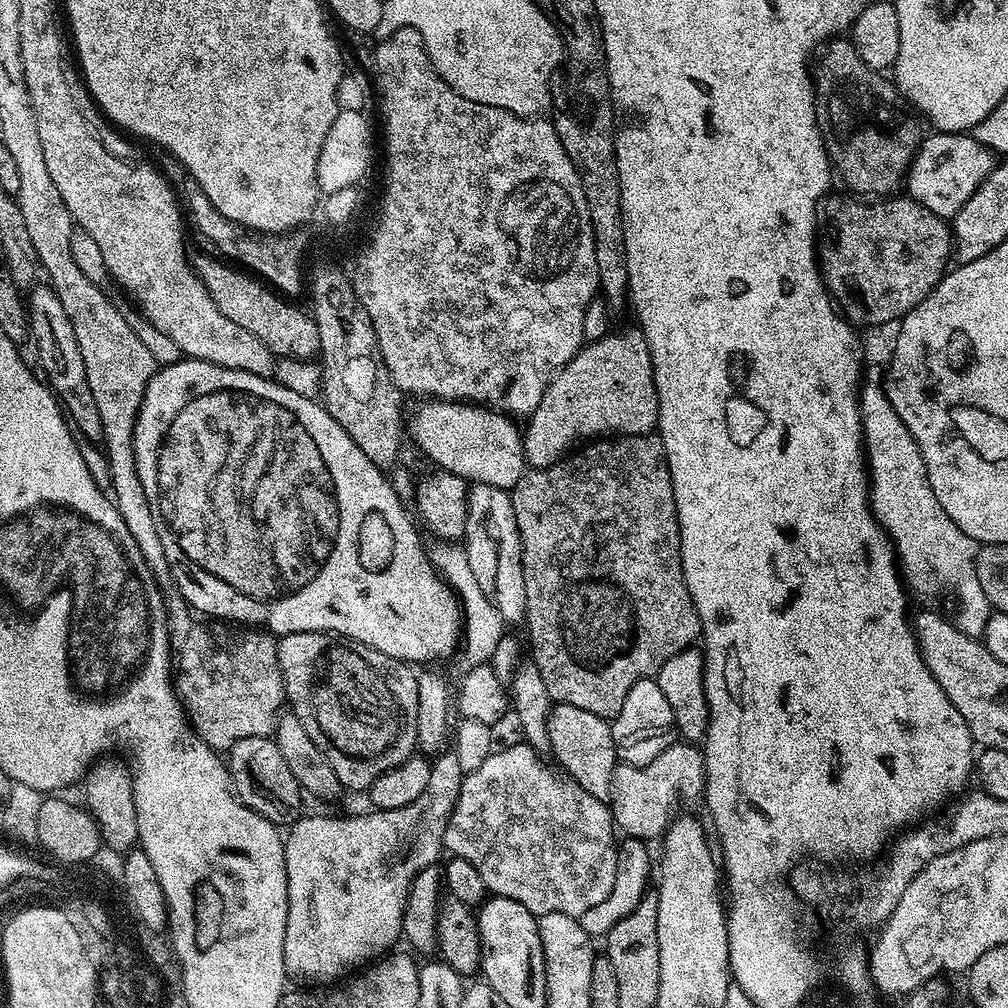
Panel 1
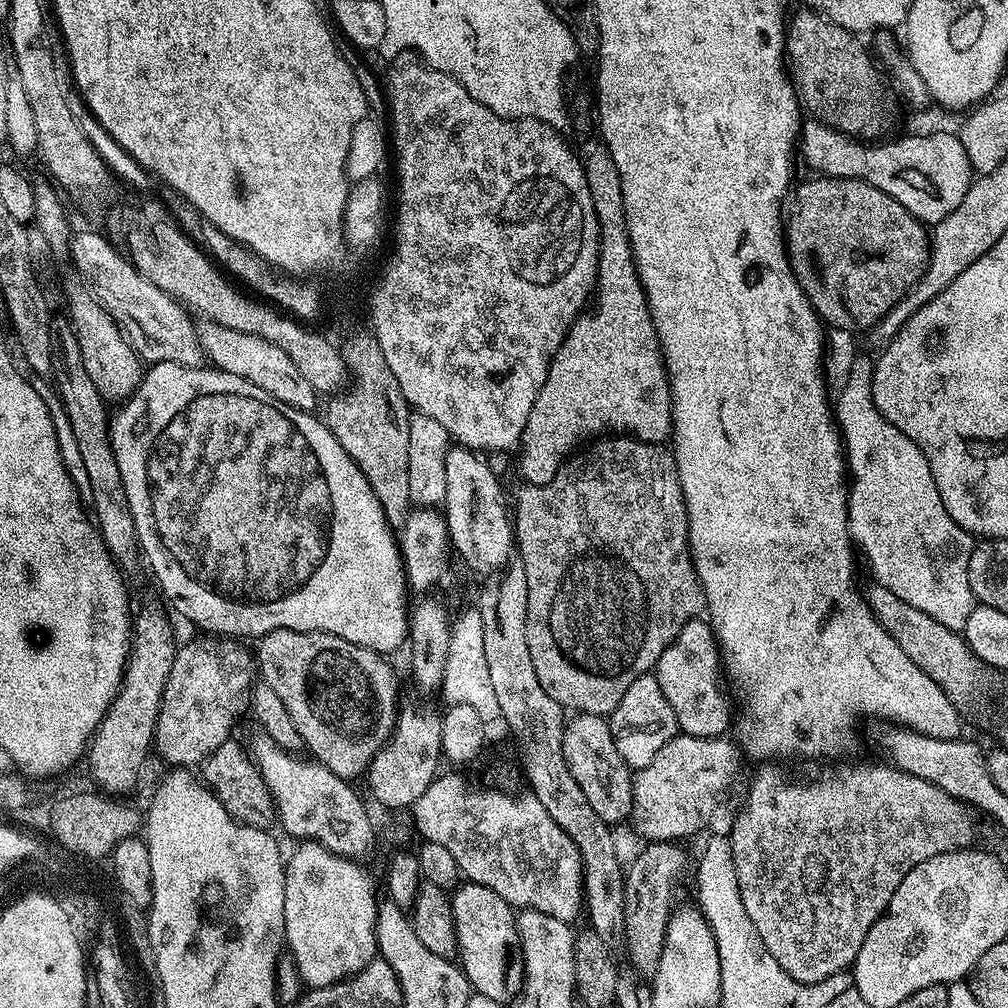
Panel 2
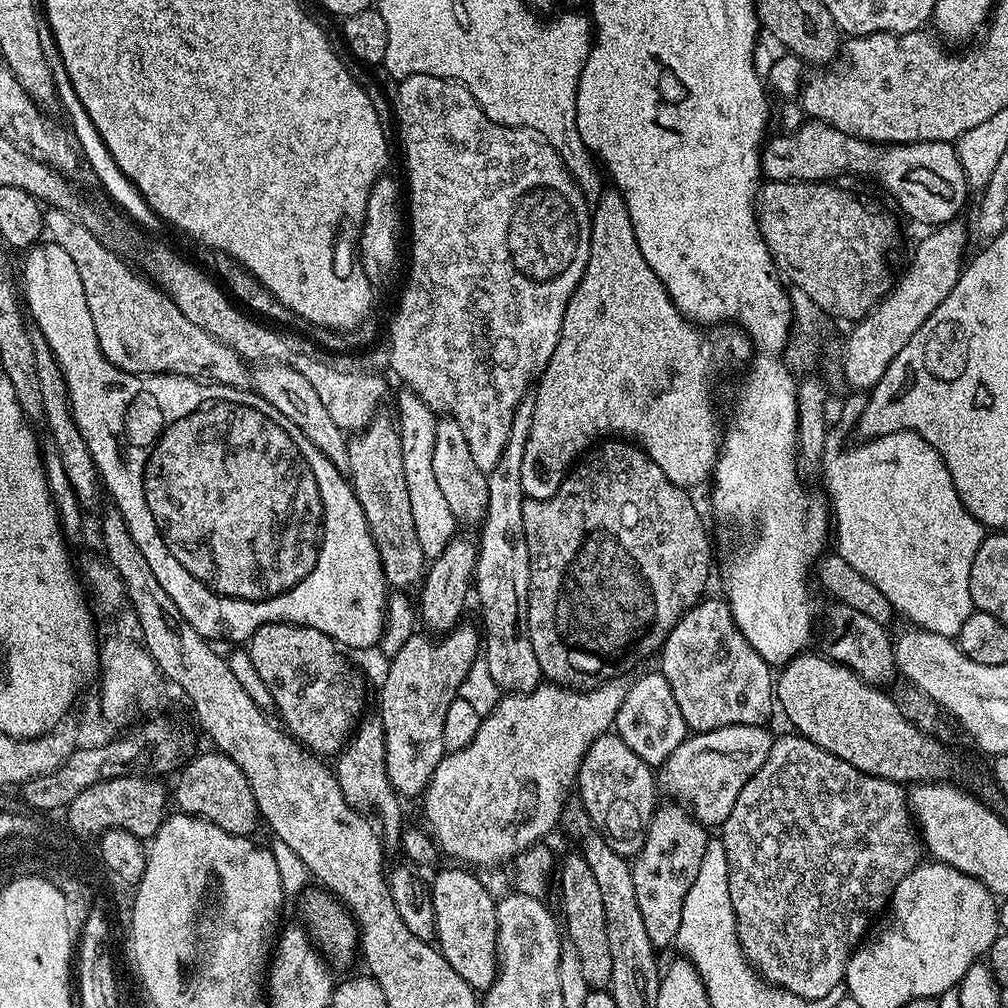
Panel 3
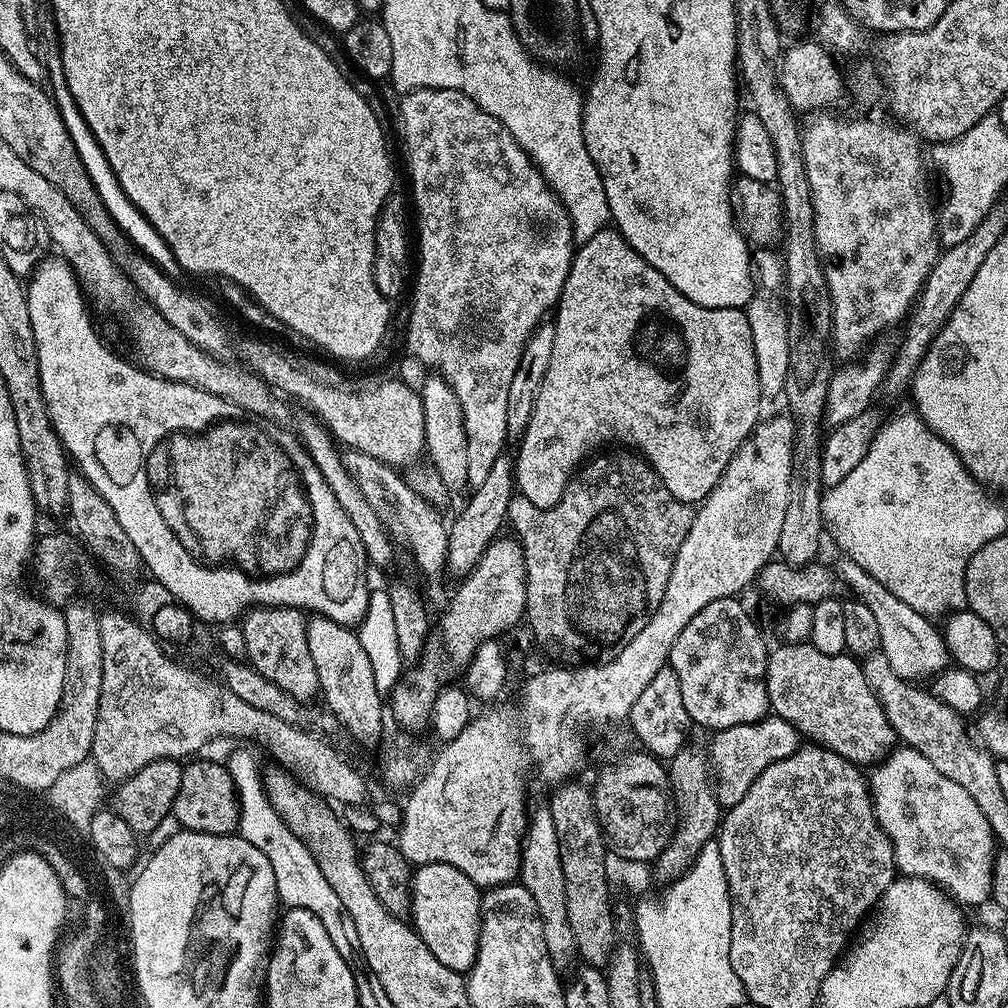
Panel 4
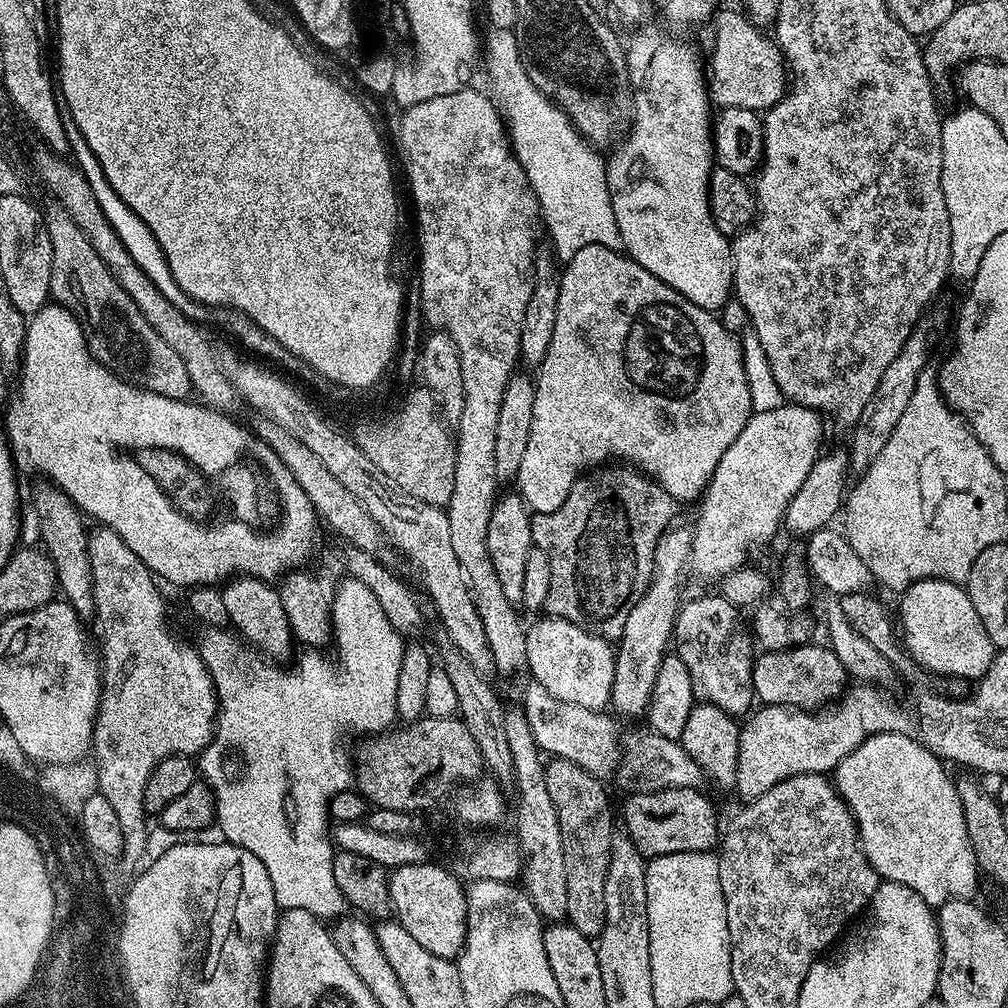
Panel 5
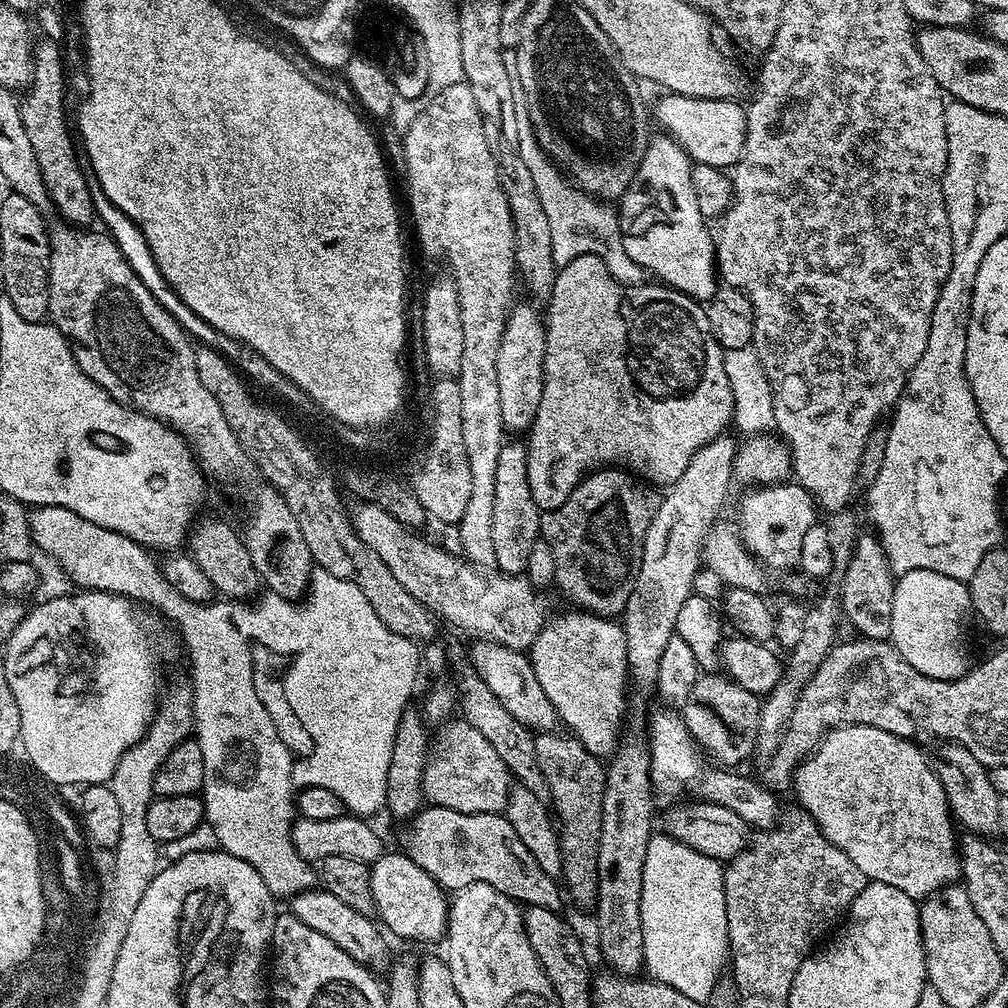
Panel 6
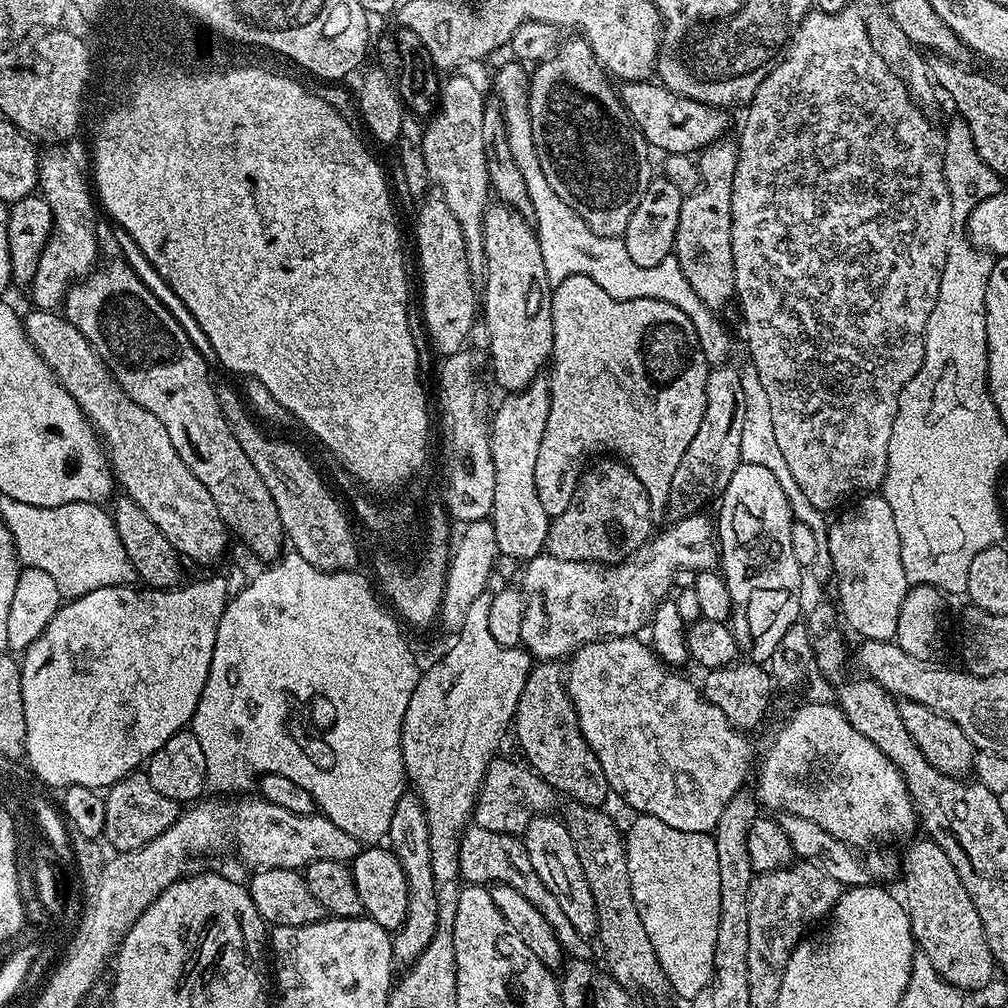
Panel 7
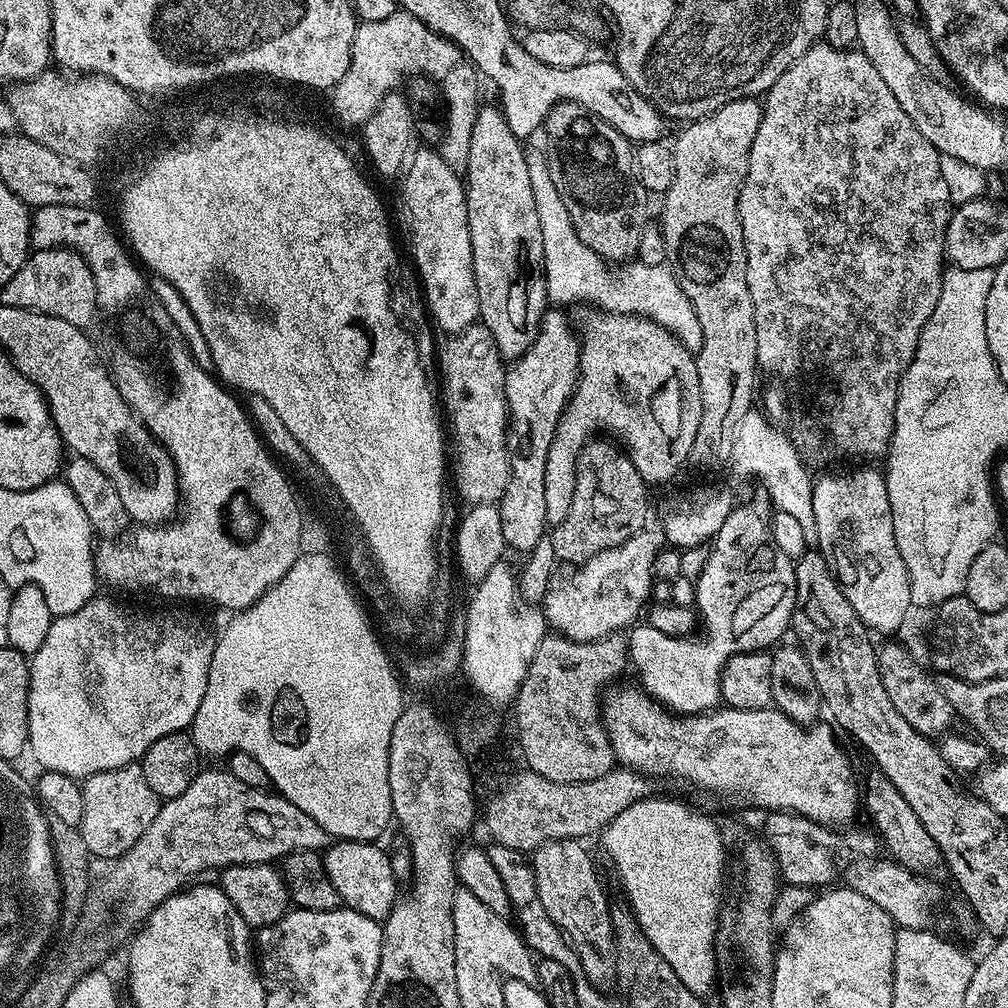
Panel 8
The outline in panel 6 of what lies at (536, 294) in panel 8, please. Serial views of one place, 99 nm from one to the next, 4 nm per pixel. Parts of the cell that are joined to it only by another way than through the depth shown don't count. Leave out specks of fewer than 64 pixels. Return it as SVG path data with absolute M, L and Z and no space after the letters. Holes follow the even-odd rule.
M517 303L508 313L508 321L502 334L502 342L498 346L498 403L501 408L502 422L509 433L525 433L531 429L537 416L538 406L542 403L542 386L544 385L544 355L546 354L546 338L544 337L544 320L528 304Z

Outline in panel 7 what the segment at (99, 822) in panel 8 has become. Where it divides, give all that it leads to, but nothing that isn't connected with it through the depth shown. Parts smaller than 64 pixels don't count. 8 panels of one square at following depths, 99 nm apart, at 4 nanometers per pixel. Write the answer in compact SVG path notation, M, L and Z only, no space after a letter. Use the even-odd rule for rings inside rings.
M144 770L129 772L117 784L107 789L104 806L105 822L102 836L107 847L112 847L117 853L146 846L154 838L158 838L158 834L165 832L180 817L182 811L177 801L166 798L166 794L158 794L158 790L150 786L150 778Z

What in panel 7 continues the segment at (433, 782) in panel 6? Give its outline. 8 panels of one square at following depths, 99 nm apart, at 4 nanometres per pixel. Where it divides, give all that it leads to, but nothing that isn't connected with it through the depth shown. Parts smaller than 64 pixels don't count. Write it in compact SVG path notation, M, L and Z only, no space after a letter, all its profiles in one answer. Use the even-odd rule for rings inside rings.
M502 756L495 757L488 764L477 803L473 809L473 823L482 829L498 833L517 835L523 833L526 825L535 816L552 810L555 789L523 763L516 764Z

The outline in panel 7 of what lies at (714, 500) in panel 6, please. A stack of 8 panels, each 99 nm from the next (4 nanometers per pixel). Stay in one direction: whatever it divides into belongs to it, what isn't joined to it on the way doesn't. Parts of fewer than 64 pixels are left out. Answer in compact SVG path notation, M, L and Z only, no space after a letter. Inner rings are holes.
M716 366L709 371L708 382L706 384L706 410L702 416L702 426L698 426L698 434L694 434L694 442L690 442L690 446L686 449L686 454L682 454L682 462L678 462L678 470L674 470L674 482L672 483L672 489L670 490L670 498L668 503L670 505L671 511L676 511L680 513L676 514L692 514L697 510L703 509L700 508L704 504L704 499L707 496L713 496L713 498L719 497L726 486L730 486L730 478L734 475L734 470L739 466L741 461L742 454L742 426L743 418L745 417L745 407L746 402L743 398L743 388L741 382L741 373L739 371L735 372L732 368L726 368L727 366Z

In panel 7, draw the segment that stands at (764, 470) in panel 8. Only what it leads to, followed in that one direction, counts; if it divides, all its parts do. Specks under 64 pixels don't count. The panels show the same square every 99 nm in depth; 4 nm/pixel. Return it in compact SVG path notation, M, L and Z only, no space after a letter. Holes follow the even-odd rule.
M753 368L746 370L741 375L743 398L746 402L745 417L743 418L742 426L741 461L750 465L763 466L766 470L770 470L774 474L774 478L778 479L779 485L783 488L783 493L786 494L787 500L791 504L793 519L799 524L810 527L814 531L814 538L817 539L817 557L813 564L809 565L808 572L810 572L816 583L828 583L829 585L835 579L833 562L830 558L828 546L829 521L825 513L820 512L816 507L811 505L810 500L806 498L806 494L803 494L802 490L799 489L798 482L794 480L790 466L787 465L786 458L783 457L782 450L779 449L778 442L775 441L774 426L771 425L770 402L767 400L766 390L762 387L760 376Z

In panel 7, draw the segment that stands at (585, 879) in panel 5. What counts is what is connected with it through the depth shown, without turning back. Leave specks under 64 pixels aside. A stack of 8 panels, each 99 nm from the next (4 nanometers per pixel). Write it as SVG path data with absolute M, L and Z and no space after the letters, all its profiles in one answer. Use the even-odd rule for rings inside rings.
M540 662L533 667L526 678L526 686L520 695L520 701L516 707L514 732L516 728L516 740L524 751L523 759L528 768L541 777L557 793L569 792L576 804L584 804L587 808L600 808L603 800L610 796L610 789L606 782L606 774L602 774L602 762L590 750L586 738L580 729L578 714L572 705L572 699L568 697L566 676L556 662Z

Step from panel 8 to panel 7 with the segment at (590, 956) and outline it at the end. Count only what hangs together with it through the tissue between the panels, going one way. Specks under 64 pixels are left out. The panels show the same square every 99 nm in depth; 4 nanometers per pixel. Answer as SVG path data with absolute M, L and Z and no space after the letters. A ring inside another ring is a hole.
M552 814L535 816L524 828L522 839L524 849L530 858L530 866L534 866L538 878L546 885L546 890L558 898L558 906L566 913L566 918L578 934L586 938L597 935L598 914L594 906L594 898L590 894L590 886L586 886L586 873L582 871L582 862L578 862L578 850L574 850L574 838L566 830L563 819L555 820Z

